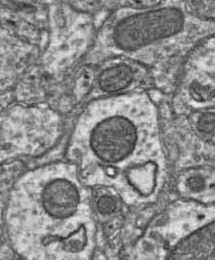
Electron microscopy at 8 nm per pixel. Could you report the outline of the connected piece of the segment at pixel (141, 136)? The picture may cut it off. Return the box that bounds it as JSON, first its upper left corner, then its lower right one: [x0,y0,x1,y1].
[64,91,172,209]

